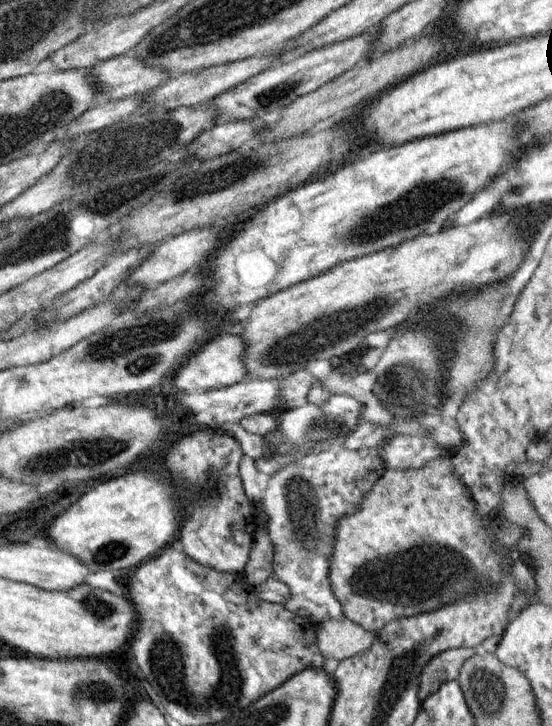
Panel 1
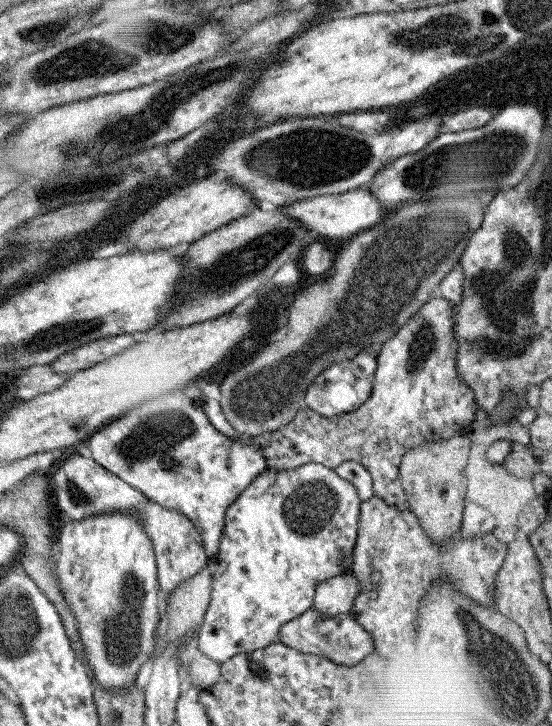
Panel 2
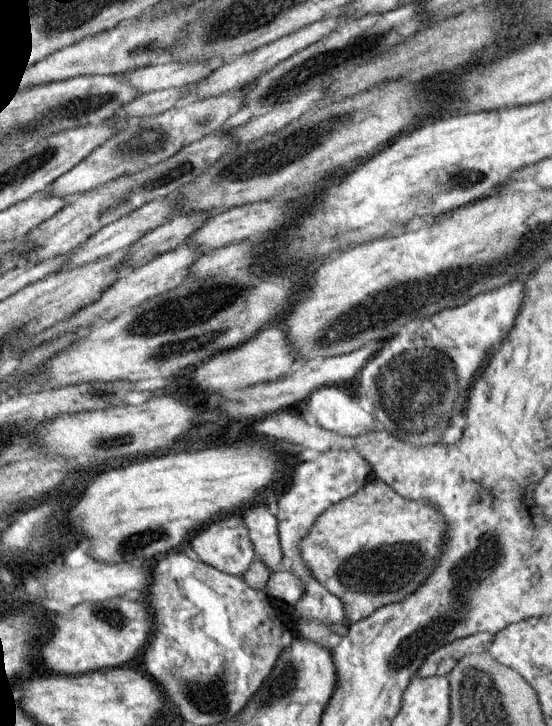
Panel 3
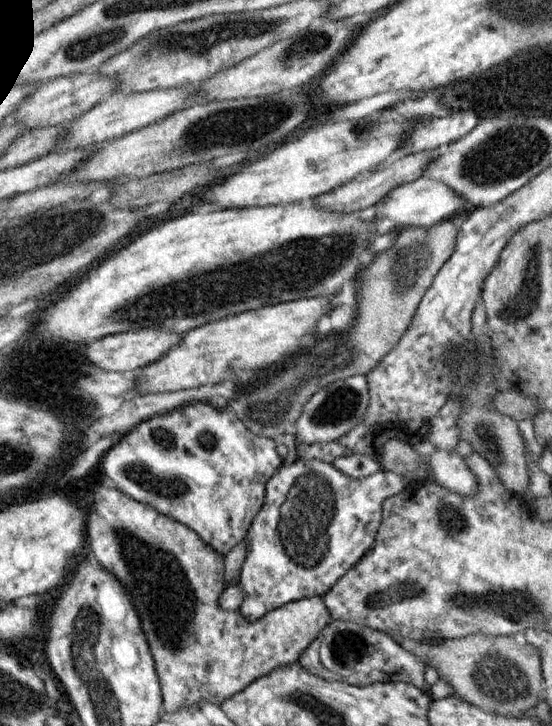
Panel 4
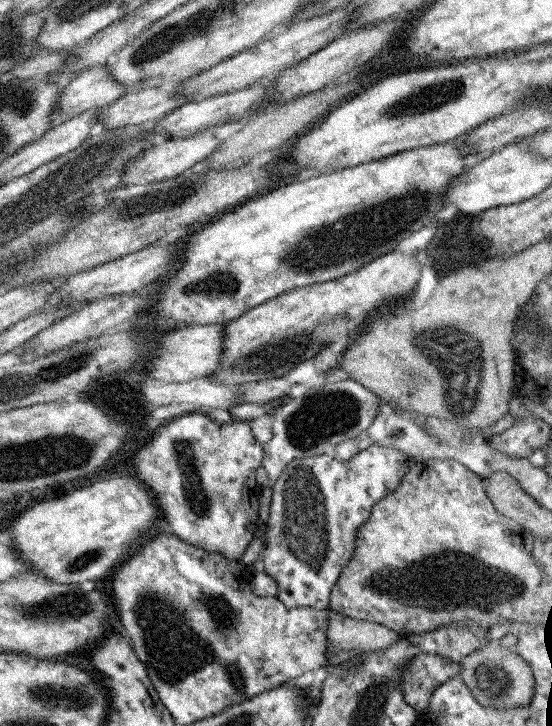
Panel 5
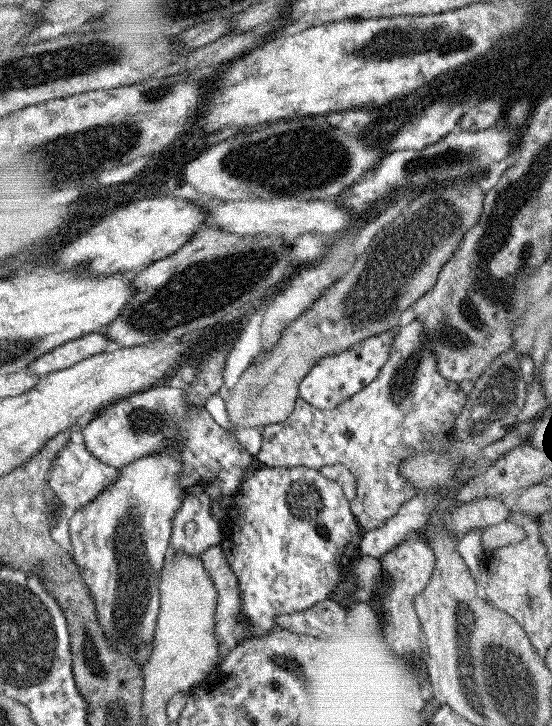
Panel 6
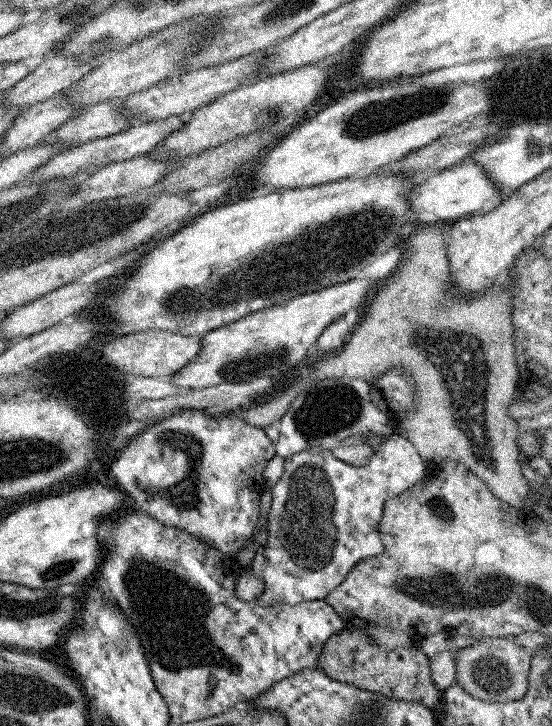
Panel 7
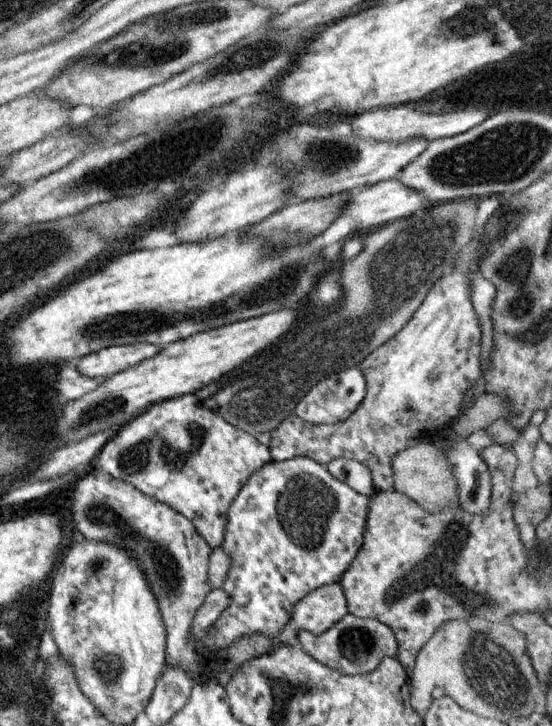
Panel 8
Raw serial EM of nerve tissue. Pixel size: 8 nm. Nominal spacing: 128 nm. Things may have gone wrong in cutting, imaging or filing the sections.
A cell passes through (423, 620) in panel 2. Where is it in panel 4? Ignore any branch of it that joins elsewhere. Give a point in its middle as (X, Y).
(501, 675)

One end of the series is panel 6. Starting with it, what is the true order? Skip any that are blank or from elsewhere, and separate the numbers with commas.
6, 2, 8, 4, 7, 5, 1, 3

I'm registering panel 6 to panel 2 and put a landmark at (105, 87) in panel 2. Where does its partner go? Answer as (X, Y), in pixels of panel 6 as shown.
(100, 86)

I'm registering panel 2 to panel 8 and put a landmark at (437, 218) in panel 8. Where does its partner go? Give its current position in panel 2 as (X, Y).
(434, 224)

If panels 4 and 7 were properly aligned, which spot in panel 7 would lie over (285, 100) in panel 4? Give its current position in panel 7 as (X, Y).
(281, 95)

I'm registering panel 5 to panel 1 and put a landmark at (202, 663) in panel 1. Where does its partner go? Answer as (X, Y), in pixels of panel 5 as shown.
(205, 661)

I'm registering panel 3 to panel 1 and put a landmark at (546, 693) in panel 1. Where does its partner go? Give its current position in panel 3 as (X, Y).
(542, 689)

